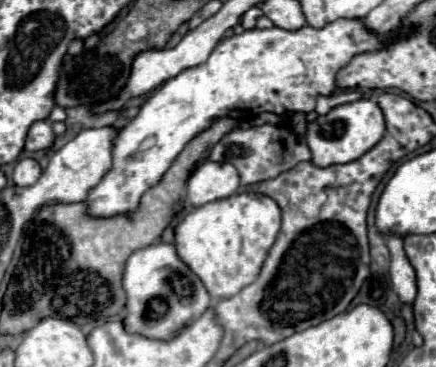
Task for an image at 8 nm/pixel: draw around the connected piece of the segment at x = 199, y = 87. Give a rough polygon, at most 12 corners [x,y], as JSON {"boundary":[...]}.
{"boundary":[[416,27],[252,29],[156,89],[88,215],[134,211],[218,117],[314,111]]}

